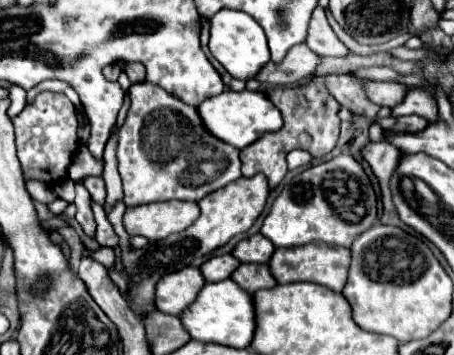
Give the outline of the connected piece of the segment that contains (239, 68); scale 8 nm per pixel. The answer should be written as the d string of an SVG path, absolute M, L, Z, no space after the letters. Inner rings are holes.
M222 10L210 18L210 44L208 46L210 46L212 56L226 68L226 72L232 78L238 78L244 82L254 78L270 62L270 50L268 50L262 26L258 26L252 16L238 12L238 10Z

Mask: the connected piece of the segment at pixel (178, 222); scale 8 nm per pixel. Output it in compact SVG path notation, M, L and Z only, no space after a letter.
M158 202L126 208L124 228L130 236L138 234L148 240L162 240L168 234L186 230L198 218L198 204Z

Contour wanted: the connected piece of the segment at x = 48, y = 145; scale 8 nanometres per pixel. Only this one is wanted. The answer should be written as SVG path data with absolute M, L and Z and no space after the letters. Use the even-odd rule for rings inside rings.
M40 92L34 98L34 104L24 108L12 122L24 178L36 178L42 182L56 182L64 178L80 144L76 136L78 120L72 110L72 102L58 92Z

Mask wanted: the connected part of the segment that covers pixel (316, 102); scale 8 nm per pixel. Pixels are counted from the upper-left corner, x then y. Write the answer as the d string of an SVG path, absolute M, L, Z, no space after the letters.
M314 82L298 88L270 88L266 90L266 94L280 108L284 116L284 126L282 130L266 134L242 150L242 174L246 178L264 174L268 178L270 190L274 190L288 172L286 154L290 150L300 148L310 152L314 158L322 158L336 146L340 132L340 118L338 118L340 104L324 84L314 84Z

